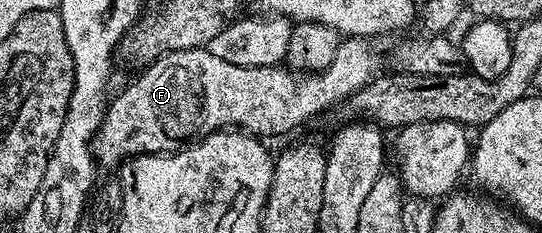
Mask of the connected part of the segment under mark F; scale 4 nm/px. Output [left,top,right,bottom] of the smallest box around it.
[92,37,381,167]

